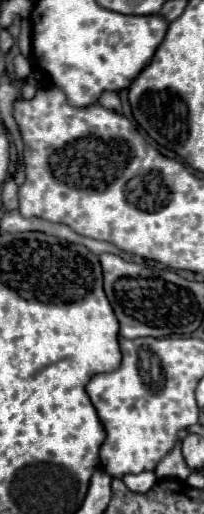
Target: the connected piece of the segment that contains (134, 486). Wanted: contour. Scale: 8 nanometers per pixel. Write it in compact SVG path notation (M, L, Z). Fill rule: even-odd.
M143 471L143 473L137 473L137 475L129 473L127 477L123 477L123 483L135 493L147 493L155 485L155 481L157 481L157 477L155 477L153 471Z

